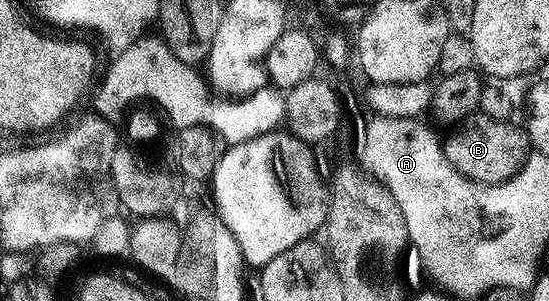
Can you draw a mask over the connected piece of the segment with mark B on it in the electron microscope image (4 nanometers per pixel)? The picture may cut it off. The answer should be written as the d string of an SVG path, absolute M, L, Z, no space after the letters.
M473 116L460 127L458 134L453 134L444 143L445 155L451 165L460 174L473 182L481 182L485 186L500 186L509 178L514 178L526 158L531 153L529 135L516 121L495 120L484 116Z

